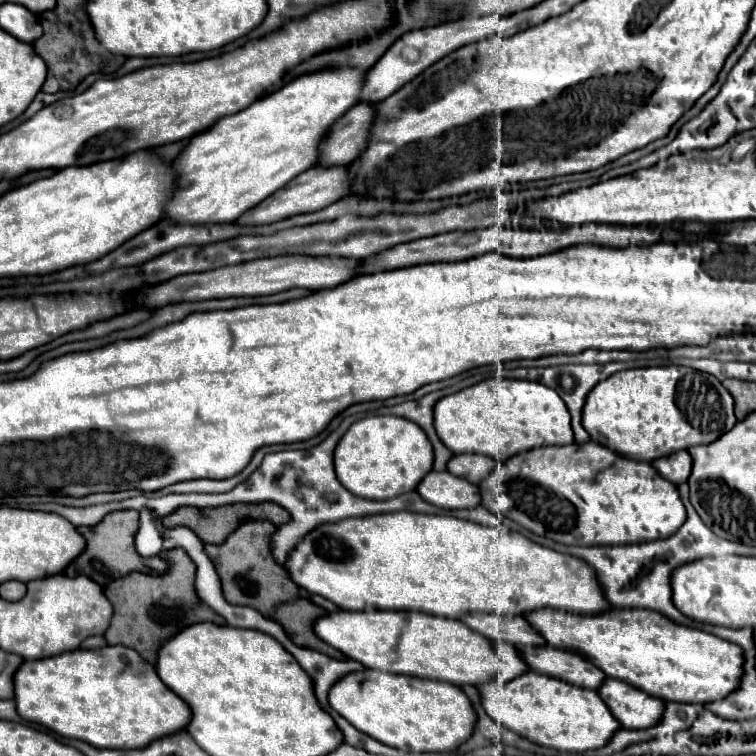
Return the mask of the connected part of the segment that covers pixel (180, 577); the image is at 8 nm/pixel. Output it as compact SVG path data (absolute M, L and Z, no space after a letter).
M182 549L162 551L160 557L168 563L168 571L164 575L144 575L144 573L130 573L106 585L106 597L114 605L114 615L108 631L104 633L110 645L124 645L138 651L148 663L154 665L156 651L164 639L174 637L182 631L182 627L212 621L224 625L226 621L216 615L212 609L204 607L194 591L194 575L196 565Z

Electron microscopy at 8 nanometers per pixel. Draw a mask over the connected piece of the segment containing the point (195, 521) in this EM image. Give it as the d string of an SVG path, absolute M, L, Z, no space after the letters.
M234 503L234 505L222 505L222 507L208 507L208 509L196 509L196 507L180 507L176 513L170 513L162 519L164 527L176 527L184 525L192 529L204 543L216 543L220 545L232 531L236 531L244 521L248 519L268 519L274 525L282 525L288 521L288 511L276 503Z

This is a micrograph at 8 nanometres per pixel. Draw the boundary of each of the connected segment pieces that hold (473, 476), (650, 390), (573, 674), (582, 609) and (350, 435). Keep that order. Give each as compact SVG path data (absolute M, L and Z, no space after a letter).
M462 453L462 455L454 455L448 461L448 471L456 477L464 477L466 481L472 481L474 485L478 485L480 481L484 481L484 477L488 477L488 473L492 473L492 469L496 467L496 461L488 455L470 455L470 453Z
M666 365L618 371L608 379L600 381L600 385L596 385L596 389L592 389L592 393L588 393L586 397L582 425L592 437L592 441L608 445L608 449L612 449L614 453L620 453L622 457L632 457L636 461L654 461L656 457L664 457L674 451L716 441L720 435L724 435L736 425L736 417L734 399L716 377L710 377L708 373L690 367Z
M520 645L516 649L520 651L520 657L528 665L528 669L534 673L550 675L586 689L598 689L604 681L604 673L600 673L600 669L596 669L592 663L584 661L584 657L578 657L576 653L550 645Z
M396 511L318 525L316 529L306 533L290 551L286 571L298 587L330 599L340 609L348 611L422 611L438 617L460 619L468 611L524 615L526 611L538 607L554 607L592 615L602 613L610 607L608 601L604 601L602 589L588 563L542 547L504 525L484 527L450 515L420 515L412 511Z
M372 415L372 417L364 417L352 423L334 451L334 467L336 467L338 481L350 493L364 499L392 499L392 497L398 497L402 493L416 489L424 473L432 471L432 463L434 463L434 453L432 453L432 445L426 433L416 423L404 417L394 417L394 415Z

